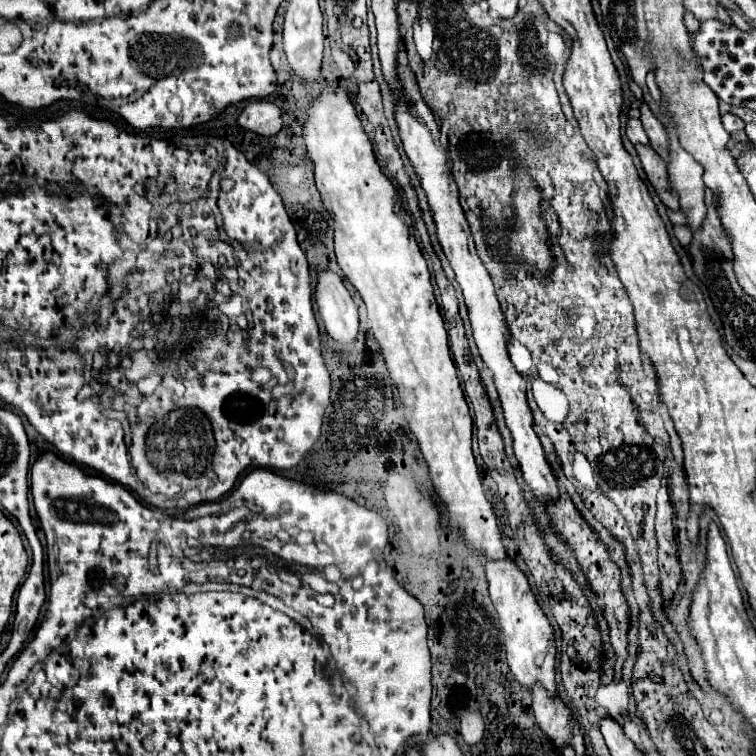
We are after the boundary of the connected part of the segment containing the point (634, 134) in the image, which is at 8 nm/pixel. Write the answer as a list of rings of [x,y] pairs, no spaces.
[[[630,118],[630,120],[628,120],[626,136],[628,136],[628,140],[630,140],[632,144],[648,144],[648,136],[644,134],[642,122],[636,120],[636,118]]]

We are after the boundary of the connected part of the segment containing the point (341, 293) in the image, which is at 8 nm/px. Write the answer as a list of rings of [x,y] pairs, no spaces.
[[[320,270],[314,300],[326,332],[336,342],[354,342],[358,336],[358,312],[350,292],[342,284],[342,278],[330,270]]]

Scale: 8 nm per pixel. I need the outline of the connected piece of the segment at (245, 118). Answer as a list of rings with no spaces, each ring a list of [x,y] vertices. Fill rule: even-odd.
[[[252,100],[238,116],[238,124],[258,136],[276,136],[282,128],[282,112],[268,100]]]

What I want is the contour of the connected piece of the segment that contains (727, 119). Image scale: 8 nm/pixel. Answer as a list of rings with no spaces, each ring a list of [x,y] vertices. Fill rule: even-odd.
[[[730,112],[722,116],[722,124],[724,124],[724,128],[726,128],[730,134],[732,134],[734,130],[742,130],[742,128],[744,128],[744,122],[742,122],[738,116],[730,114]]]

